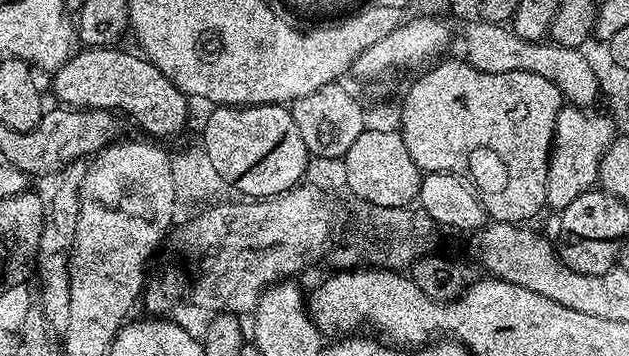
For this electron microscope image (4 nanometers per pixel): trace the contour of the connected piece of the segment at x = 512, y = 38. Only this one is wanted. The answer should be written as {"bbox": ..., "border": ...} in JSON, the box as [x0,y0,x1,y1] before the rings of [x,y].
{"bbox":[462,21,600,108],"border":[[[474,21],[466,31],[464,35],[464,52],[462,52],[463,58],[472,65],[473,68],[480,69],[481,72],[486,73],[502,73],[513,70],[514,63],[512,63],[512,55],[522,55],[521,63],[523,66],[531,67],[542,77],[548,78],[553,84],[556,84],[563,95],[563,98],[573,106],[589,108],[593,106],[593,103],[600,97],[600,88],[598,83],[598,75],[593,65],[593,62],[583,54],[584,51],[581,48],[560,46],[558,44],[552,44],[548,41],[540,43],[526,42],[520,37],[516,37],[514,31],[503,24],[498,23],[486,23],[481,21]]]}

